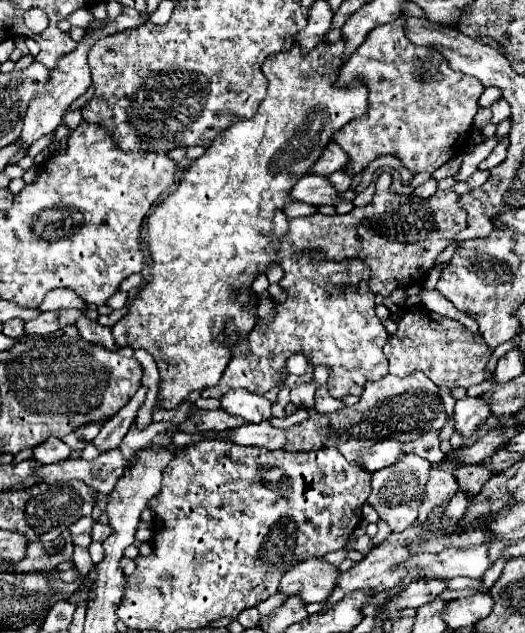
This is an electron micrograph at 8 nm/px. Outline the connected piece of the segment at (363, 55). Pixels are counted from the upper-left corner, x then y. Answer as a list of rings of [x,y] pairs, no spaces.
[[[399,16],[389,24],[381,24],[367,34],[367,40],[349,56],[345,66],[341,68],[337,86],[347,86],[353,80],[365,80],[369,88],[369,114],[359,120],[351,120],[345,124],[333,140],[349,154],[349,168],[359,174],[371,160],[377,156],[393,154],[401,158],[401,162],[413,172],[433,172],[443,166],[447,160],[463,152],[463,148],[471,142],[473,118],[477,114],[477,100],[483,94],[485,86],[477,82],[477,78],[465,76],[449,66],[449,62],[433,48],[415,46],[409,42],[405,34],[405,18]]]

